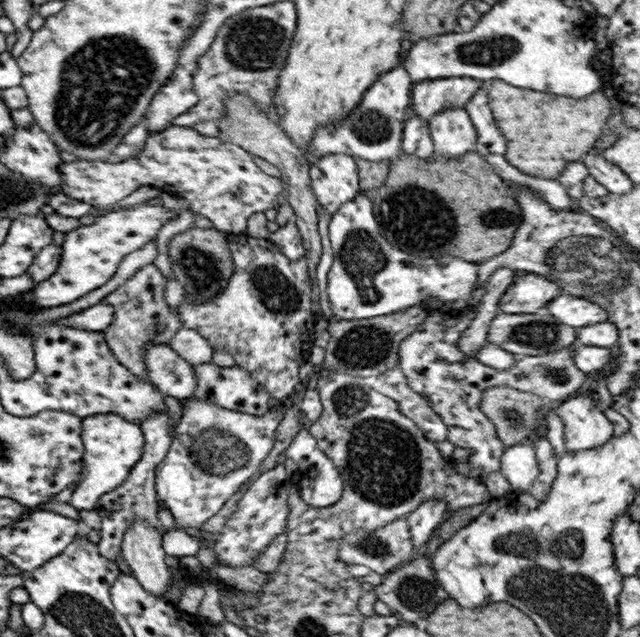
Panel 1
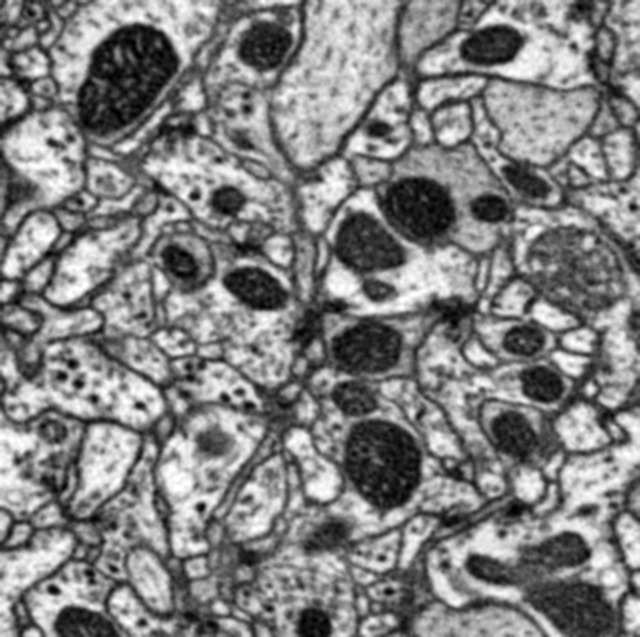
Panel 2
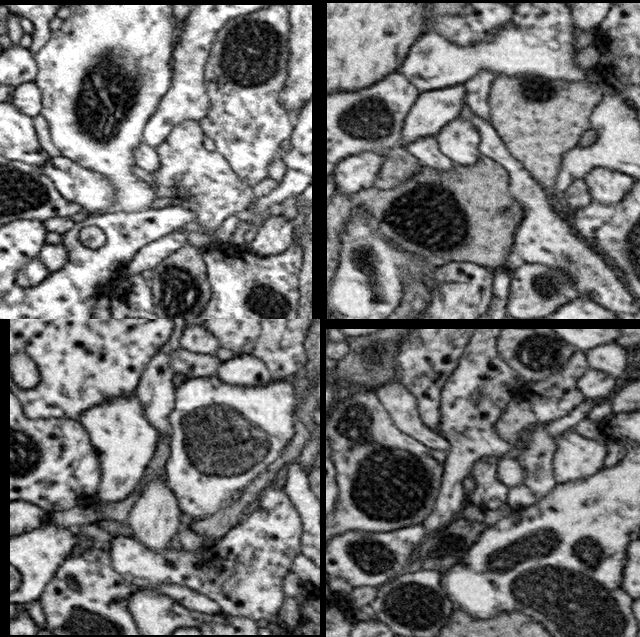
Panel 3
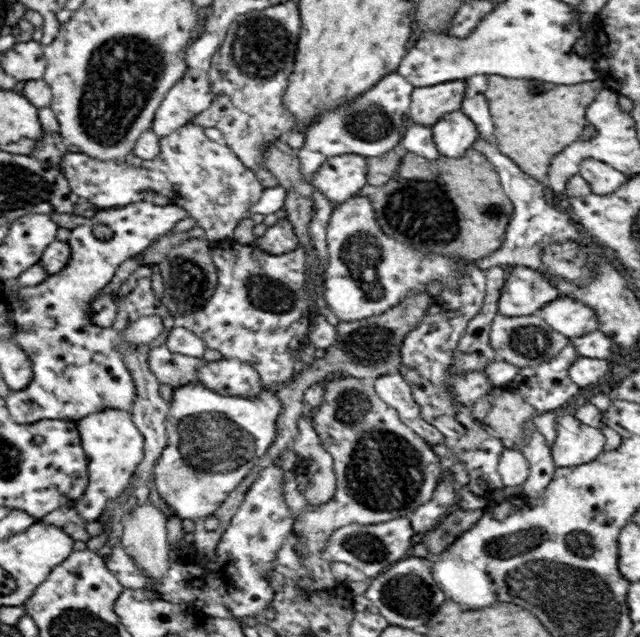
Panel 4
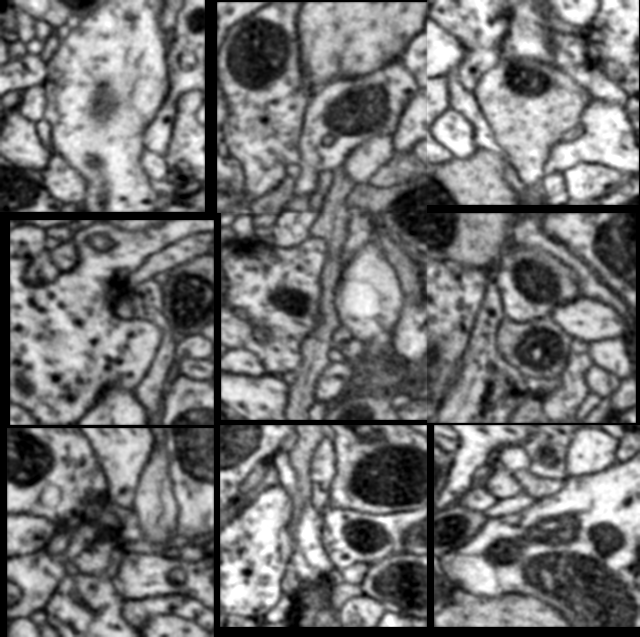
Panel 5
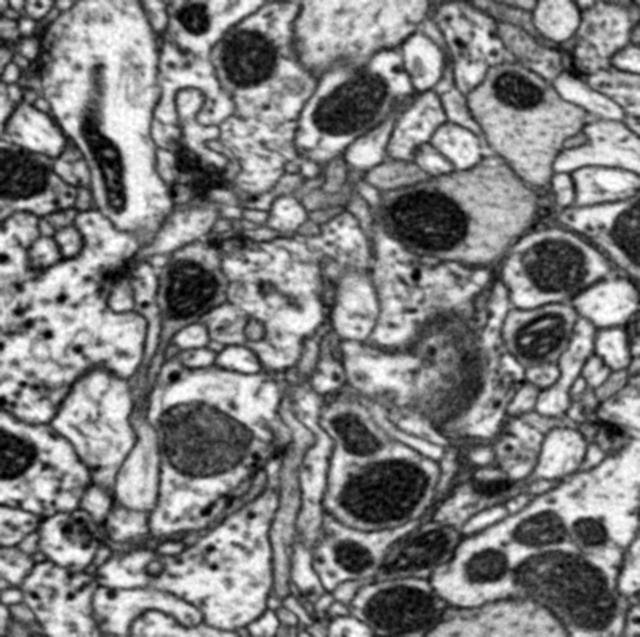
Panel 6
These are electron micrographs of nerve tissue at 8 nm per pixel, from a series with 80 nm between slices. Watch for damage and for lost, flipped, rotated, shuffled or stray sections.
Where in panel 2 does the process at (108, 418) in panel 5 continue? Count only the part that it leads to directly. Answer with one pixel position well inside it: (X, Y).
(108, 451)

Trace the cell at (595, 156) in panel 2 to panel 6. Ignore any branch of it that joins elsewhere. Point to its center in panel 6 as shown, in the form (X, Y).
(597, 184)

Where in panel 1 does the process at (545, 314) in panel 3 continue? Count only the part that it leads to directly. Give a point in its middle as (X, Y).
(530, 293)

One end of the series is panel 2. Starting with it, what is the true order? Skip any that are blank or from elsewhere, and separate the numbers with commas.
2, 1, 4, 3, 5, 6

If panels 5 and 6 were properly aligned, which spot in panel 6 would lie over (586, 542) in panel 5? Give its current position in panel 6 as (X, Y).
(569, 539)

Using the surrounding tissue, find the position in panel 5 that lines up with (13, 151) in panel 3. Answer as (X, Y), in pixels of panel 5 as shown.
(11, 152)

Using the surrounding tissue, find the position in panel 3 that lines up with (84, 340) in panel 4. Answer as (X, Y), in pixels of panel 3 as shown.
(93, 337)

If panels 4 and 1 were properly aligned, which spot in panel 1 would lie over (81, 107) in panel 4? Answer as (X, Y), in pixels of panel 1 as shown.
(59, 114)

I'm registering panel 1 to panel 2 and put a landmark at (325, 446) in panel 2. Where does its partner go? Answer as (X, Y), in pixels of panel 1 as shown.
(325, 448)

